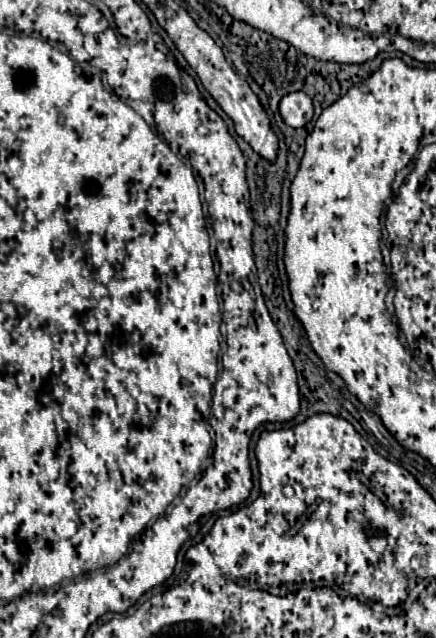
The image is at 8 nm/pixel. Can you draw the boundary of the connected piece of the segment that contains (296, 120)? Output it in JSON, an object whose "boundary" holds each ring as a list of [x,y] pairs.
{"boundary":[[[292,92],[292,94],[286,94],[282,100],[280,100],[280,116],[282,120],[292,126],[292,128],[302,128],[306,126],[312,116],[314,116],[314,108],[312,108],[312,100],[304,94],[304,92]]]}

